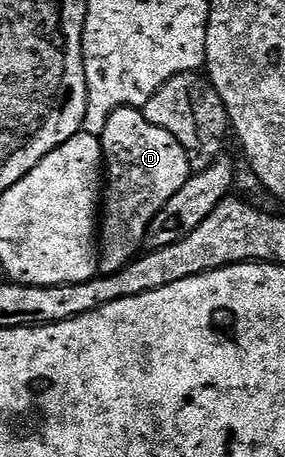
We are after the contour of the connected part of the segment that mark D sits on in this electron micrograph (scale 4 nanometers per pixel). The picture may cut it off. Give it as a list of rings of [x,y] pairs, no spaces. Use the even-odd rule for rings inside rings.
[[[120,106],[107,117],[101,141],[105,187],[99,229],[99,274],[112,274],[140,253],[146,234],[143,228],[187,183],[192,169],[185,148],[165,128],[149,124],[142,109],[133,106]]]

